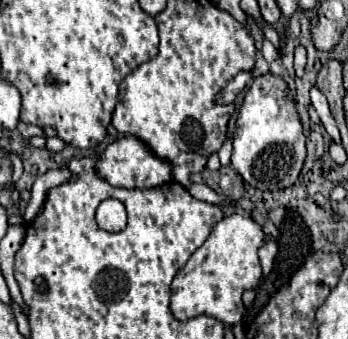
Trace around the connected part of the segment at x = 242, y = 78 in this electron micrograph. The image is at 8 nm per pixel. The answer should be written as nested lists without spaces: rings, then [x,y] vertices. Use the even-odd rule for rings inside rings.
[[[240,72],[234,80],[230,80],[228,84],[224,87],[223,92],[216,98],[220,100],[220,104],[230,104],[236,100],[236,96],[244,90],[244,86],[248,84],[250,80],[250,72]]]

